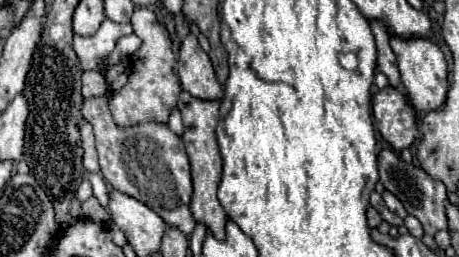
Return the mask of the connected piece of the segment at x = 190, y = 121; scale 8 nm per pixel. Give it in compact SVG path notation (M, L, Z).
M182 91L178 97L178 109L180 109L182 121L184 121L182 141L184 141L186 153L190 157L190 167L192 167L194 193L192 193L192 201L190 201L190 213L196 219L196 223L202 223L214 237L218 237L218 241L224 241L226 213L216 197L220 177L222 177L222 157L218 151L216 133L214 133L218 119L220 119L220 103L218 101L202 101L202 99L196 99L190 93Z

